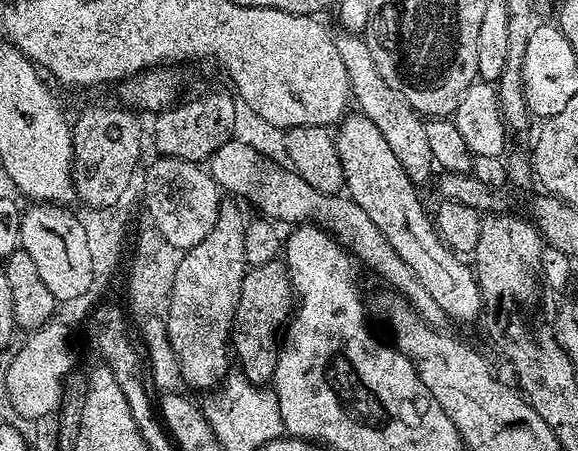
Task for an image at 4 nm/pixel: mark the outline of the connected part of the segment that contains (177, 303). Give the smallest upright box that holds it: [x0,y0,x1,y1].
[163,199,247,390]

